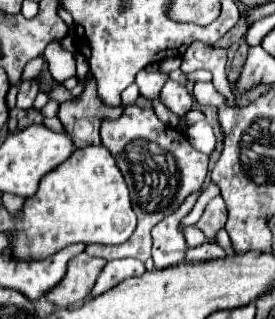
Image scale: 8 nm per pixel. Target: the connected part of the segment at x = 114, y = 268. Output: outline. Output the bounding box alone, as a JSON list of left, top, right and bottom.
[90,259,144,297]

